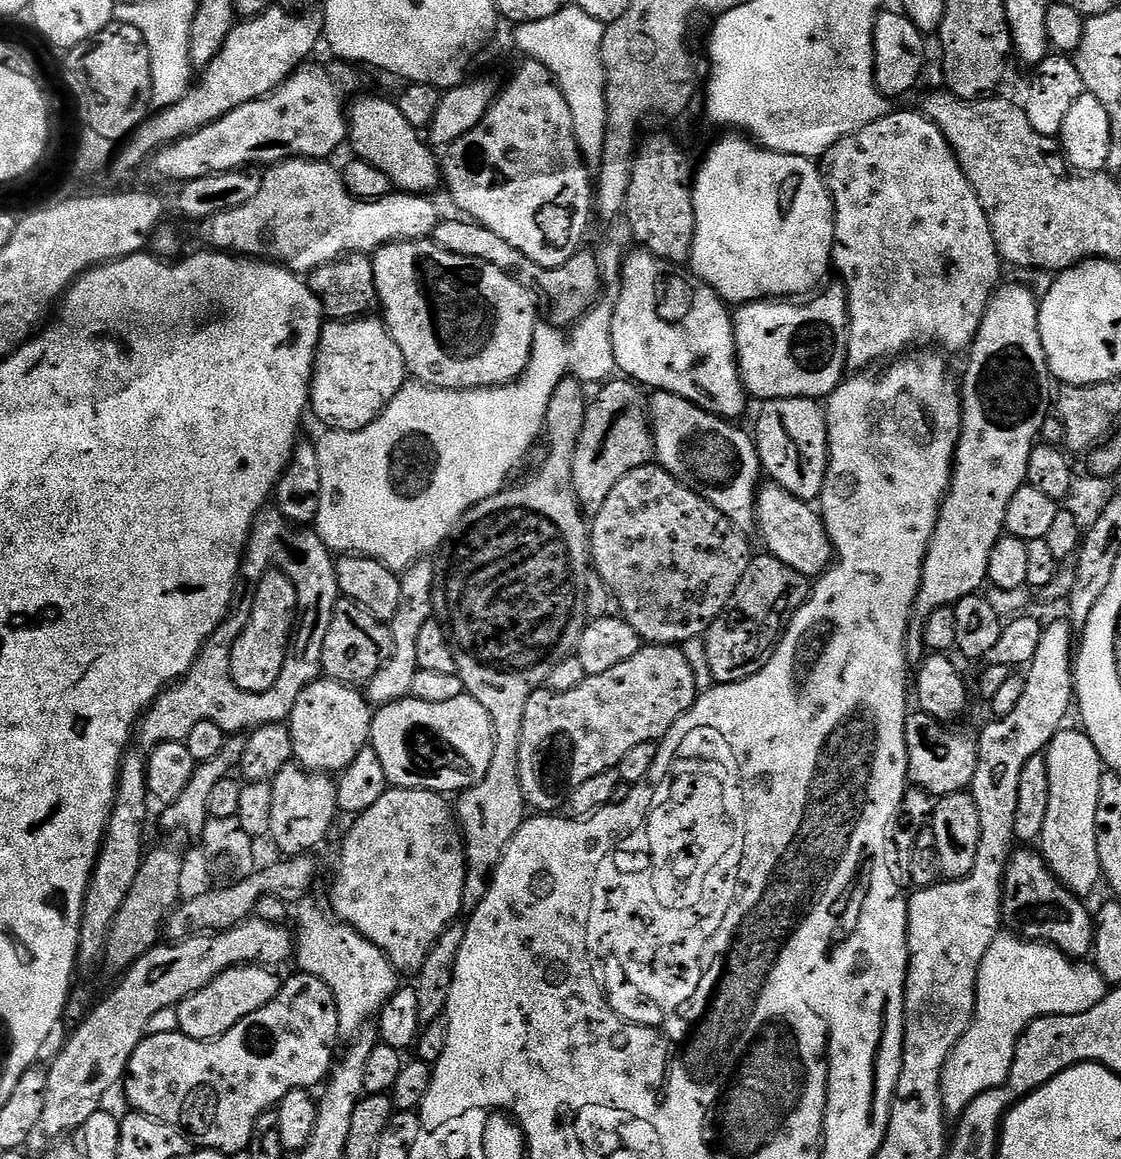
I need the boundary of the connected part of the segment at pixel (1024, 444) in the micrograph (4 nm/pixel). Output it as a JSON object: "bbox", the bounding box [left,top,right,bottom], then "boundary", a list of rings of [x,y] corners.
{"bbox":[906,284,1050,662],"boundary":[[[1008,284],[997,287],[992,294],[992,299],[988,302],[988,309],[984,311],[982,318],[982,326],[978,330],[975,340],[972,342],[972,347],[967,353],[968,369],[964,372],[964,384],[962,380],[962,411],[960,414],[960,436],[959,442],[956,444],[956,456],[953,460],[952,479],[949,482],[948,493],[944,495],[941,502],[939,516],[936,519],[935,530],[931,536],[931,541],[928,544],[926,558],[923,562],[922,582],[918,594],[915,596],[915,602],[912,606],[912,614],[908,622],[908,639],[906,641],[906,656],[909,661],[916,662],[921,659],[924,647],[924,624],[934,610],[954,606],[964,597],[975,595],[984,586],[988,577],[990,550],[994,548],[996,541],[1004,532],[1004,522],[1006,510],[1009,508],[1010,498],[1017,493],[1021,486],[1027,483],[1029,470],[1029,458],[1034,449],[1038,437],[1040,435],[1040,427],[1045,416],[1050,412],[1050,392],[1048,396],[1048,384],[1050,385],[1050,373],[1048,371],[1048,359],[1044,353],[1042,346],[1042,338],[1040,337],[1040,305],[1037,295],[1031,287],[1023,288],[1020,284]]]}

